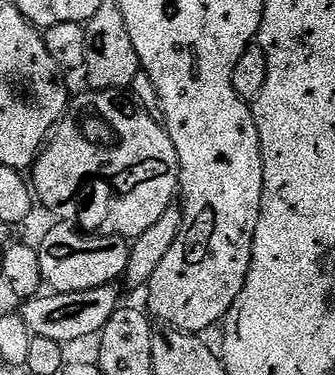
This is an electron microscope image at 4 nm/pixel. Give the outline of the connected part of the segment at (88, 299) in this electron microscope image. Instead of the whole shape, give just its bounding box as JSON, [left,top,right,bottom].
[19,284,122,343]

